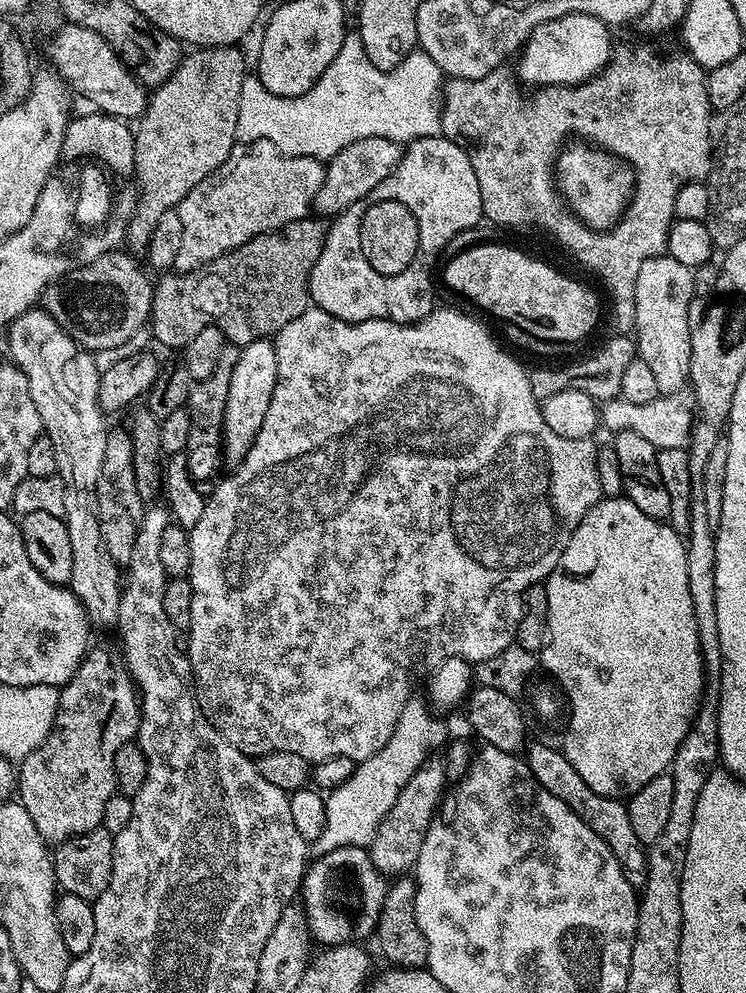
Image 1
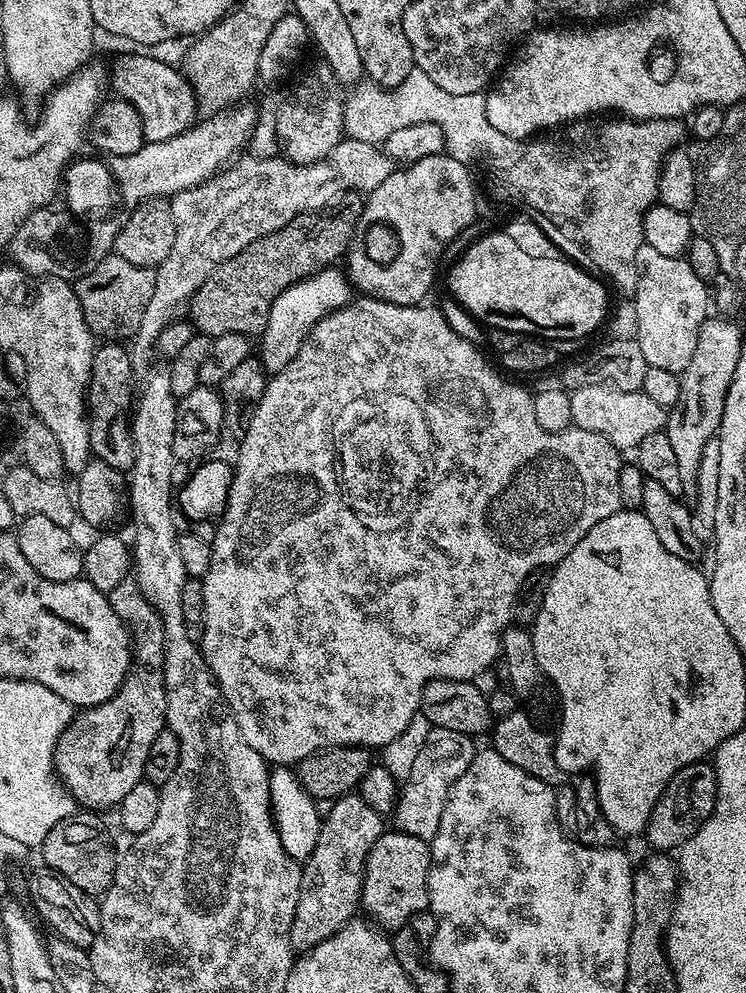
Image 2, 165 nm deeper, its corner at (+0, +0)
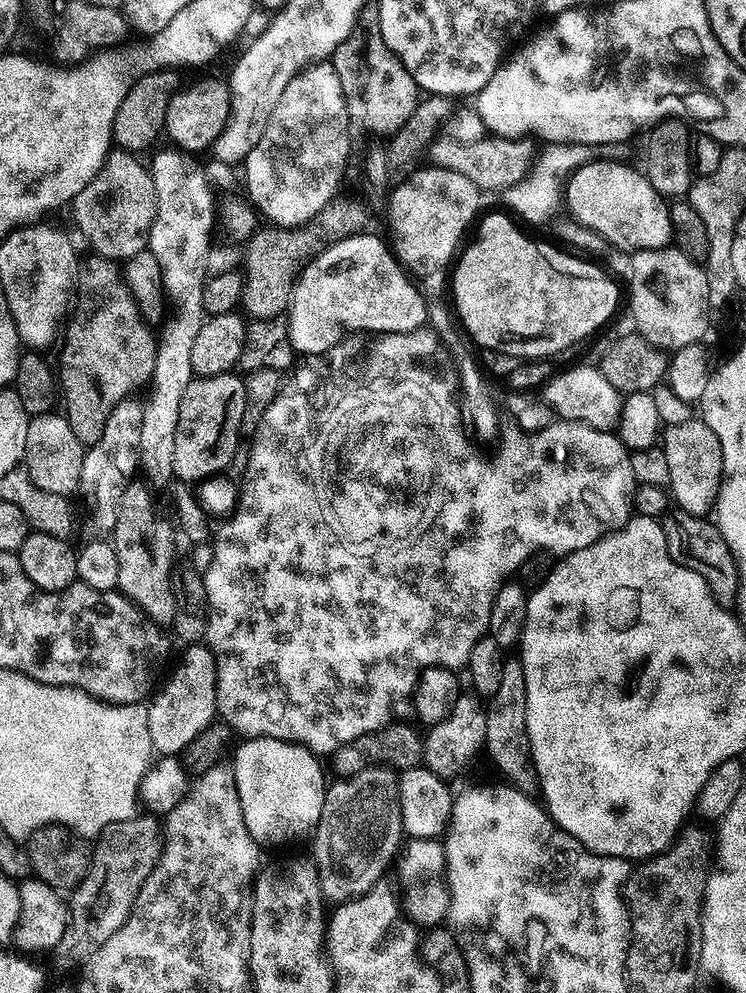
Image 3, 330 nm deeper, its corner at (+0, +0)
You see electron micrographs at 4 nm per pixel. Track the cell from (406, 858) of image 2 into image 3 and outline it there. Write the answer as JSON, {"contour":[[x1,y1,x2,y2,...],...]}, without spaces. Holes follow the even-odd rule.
{"contour":[[409,839,401,847,395,861,396,880,400,883,398,896,402,901,402,911,413,924,427,930,443,925,448,919,450,893,444,870,444,846,439,839]]}

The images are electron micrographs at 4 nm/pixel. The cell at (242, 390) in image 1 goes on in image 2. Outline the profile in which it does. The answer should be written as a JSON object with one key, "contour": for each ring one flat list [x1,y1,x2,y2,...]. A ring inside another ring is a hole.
{"contour":[[336,266,323,268,318,274,298,281,274,298,274,306,270,306,270,318,266,318,266,330,258,337,258,359,265,372,275,374,286,370,286,366,294,362,298,350,302,350,302,342,317,322,331,312,345,308,353,299,354,289,345,273,338,269]]}

